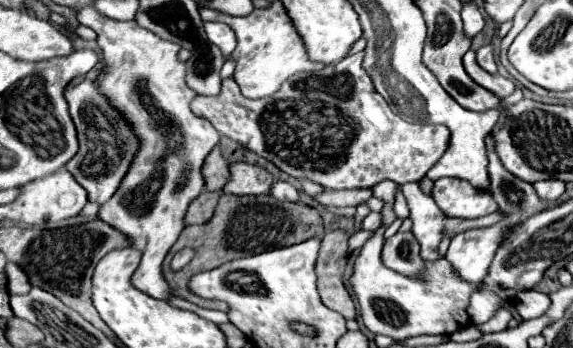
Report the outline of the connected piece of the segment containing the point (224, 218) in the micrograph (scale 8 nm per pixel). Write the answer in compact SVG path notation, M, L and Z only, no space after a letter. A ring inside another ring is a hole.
M220 195L220 201L214 209L214 215L208 223L204 225L188 225L178 241L172 245L172 249L168 251L166 259L164 259L164 279L168 281L170 289L174 291L174 295L178 295L180 299L190 299L192 293L188 291L188 279L194 273L200 271L208 271L214 269L230 259L236 257L246 257L246 255L256 255L262 251L270 251L270 249L278 249L278 247L286 247L286 245L294 245L300 241L306 241L310 237L322 237L322 219L318 215L316 209L304 205L304 203L284 203L284 201L276 201L270 195L250 195L250 197L238 197L238 195ZM190 247L196 251L194 259L180 271L174 271L170 267L172 257L184 249Z

